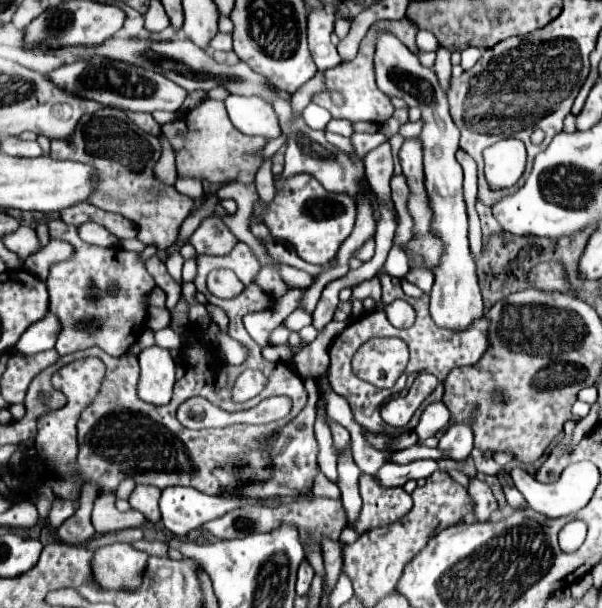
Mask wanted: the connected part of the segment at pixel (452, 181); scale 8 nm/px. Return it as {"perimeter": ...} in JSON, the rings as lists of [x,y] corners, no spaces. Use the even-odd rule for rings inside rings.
{"perimeter":[[[380,31],[376,35],[374,69],[376,69],[376,83],[382,93],[390,97],[400,97],[408,105],[418,105],[422,109],[424,129],[420,133],[420,139],[424,145],[424,177],[426,177],[424,183],[426,183],[428,203],[432,209],[430,229],[442,241],[444,249],[440,263],[434,267],[436,281],[430,291],[430,315],[440,327],[460,331],[468,327],[484,311],[476,277],[476,265],[468,249],[468,215],[462,189],[462,167],[454,157],[454,153],[458,151],[460,131],[452,123],[452,117],[448,113],[446,93],[438,87],[434,71],[422,67],[418,57],[408,47],[404,47],[404,43],[396,35],[388,31]]]}

